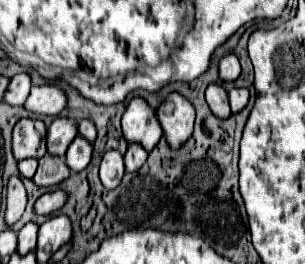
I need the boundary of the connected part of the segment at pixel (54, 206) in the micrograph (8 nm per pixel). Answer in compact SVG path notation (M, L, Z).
M62 189L48 191L48 193L44 193L44 195L36 201L34 211L40 213L40 215L50 215L50 213L54 213L54 211L58 211L58 209L64 207L66 197L68 197L68 195L66 195L66 191L62 191Z

